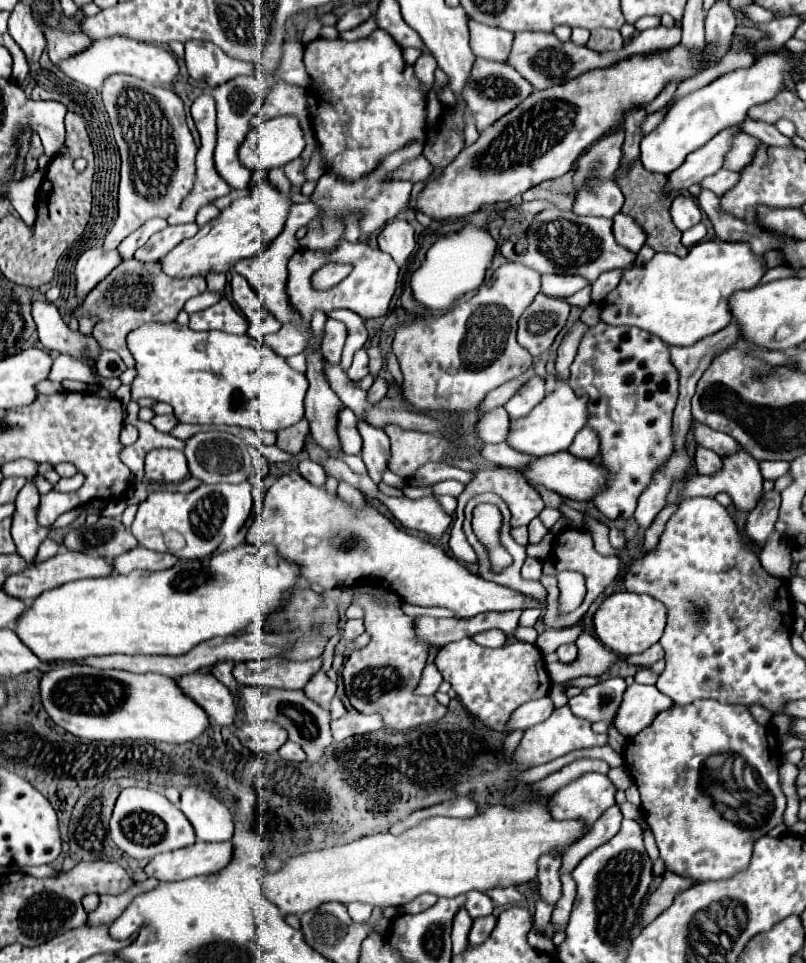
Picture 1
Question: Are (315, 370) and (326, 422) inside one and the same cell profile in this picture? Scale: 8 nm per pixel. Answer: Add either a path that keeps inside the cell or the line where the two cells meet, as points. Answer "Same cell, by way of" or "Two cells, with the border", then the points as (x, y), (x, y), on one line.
Same cell, by way of (321, 396)

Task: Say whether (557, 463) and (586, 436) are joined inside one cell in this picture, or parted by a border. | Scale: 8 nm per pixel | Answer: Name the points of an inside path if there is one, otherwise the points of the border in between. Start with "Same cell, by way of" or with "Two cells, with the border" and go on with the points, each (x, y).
Two cells, with the border (568, 451), (570, 452), (570, 454), (575, 455), (576, 458), (596, 460)

